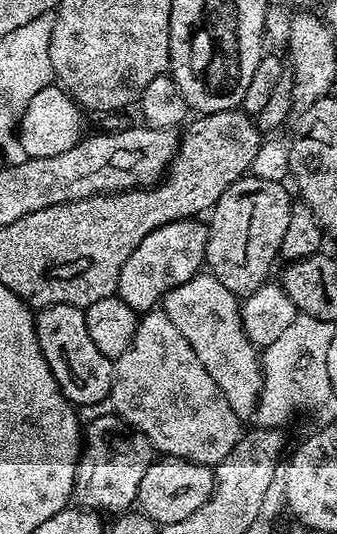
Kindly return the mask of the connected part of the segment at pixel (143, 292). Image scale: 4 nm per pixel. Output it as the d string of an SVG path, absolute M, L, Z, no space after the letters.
M185 219L159 225L150 231L150 235L130 251L130 259L126 259L122 266L122 275L118 275L115 296L135 309L137 314L155 310L171 289L186 283L205 268L208 228L203 220Z

